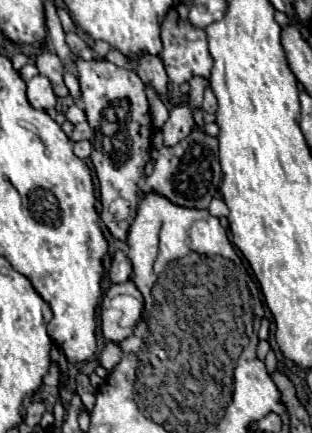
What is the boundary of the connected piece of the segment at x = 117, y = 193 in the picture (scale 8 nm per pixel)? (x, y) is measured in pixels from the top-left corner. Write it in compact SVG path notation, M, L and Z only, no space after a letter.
M76 58L78 80L82 88L82 104L88 116L88 124L94 130L92 140L92 164L100 180L100 200L102 200L102 220L110 234L126 242L128 228L134 222L134 216L140 206L140 188L142 170L150 158L152 136L150 124L150 106L144 94L144 82L136 72L114 66L112 62L86 62Z

